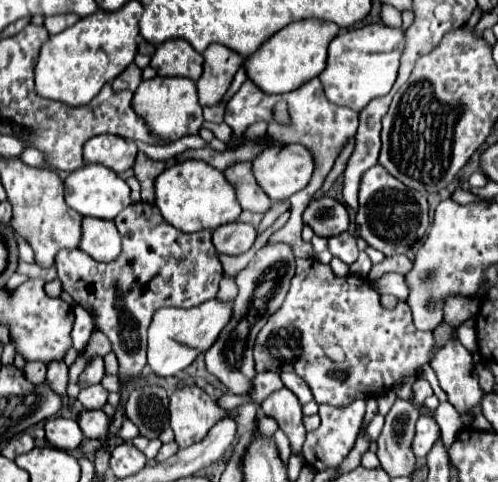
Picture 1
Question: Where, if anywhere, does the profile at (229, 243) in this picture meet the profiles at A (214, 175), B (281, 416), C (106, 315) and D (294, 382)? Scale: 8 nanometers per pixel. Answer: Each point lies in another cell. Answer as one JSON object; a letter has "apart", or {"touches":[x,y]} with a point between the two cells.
{"A":{"touches":[224,224]},"B":"apart","C":{"touches":[213,244]},"D":"apart"}

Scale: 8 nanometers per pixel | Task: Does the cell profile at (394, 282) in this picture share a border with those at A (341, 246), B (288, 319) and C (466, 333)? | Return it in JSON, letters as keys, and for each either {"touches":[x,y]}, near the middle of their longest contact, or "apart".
{"A":"apart","B":{"touches":[375,288]},"C":"apart"}

